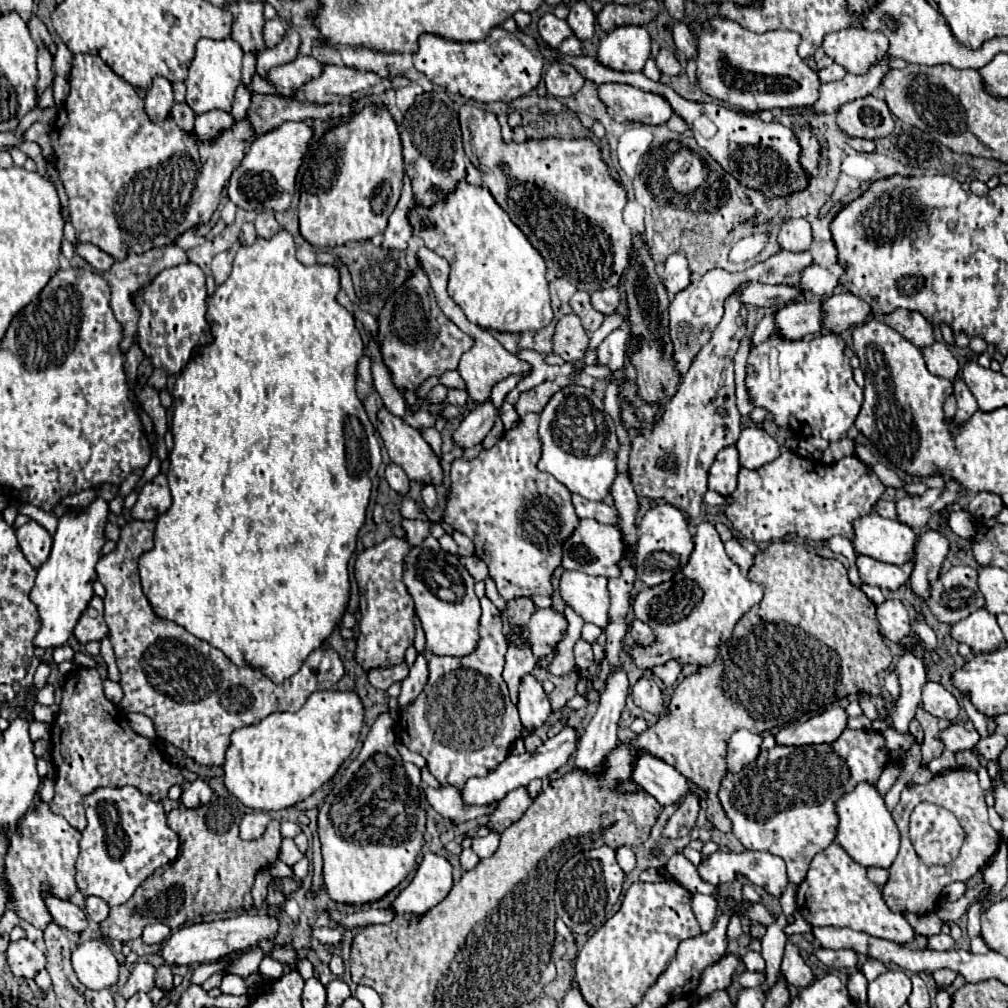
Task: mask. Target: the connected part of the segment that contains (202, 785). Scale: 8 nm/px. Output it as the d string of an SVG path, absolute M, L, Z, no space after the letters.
M200 778L194 780L190 784L190 788L184 790L182 796L180 796L180 800L186 808L196 808L196 806L202 806L202 804L208 804L210 798L212 798L212 788L208 786L208 782L204 782Z

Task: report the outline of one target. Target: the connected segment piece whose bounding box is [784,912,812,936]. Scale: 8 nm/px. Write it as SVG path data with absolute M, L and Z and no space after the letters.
M794 912L794 918L796 920L792 924L784 926L784 934L792 936L792 934L810 934L812 932L812 926L808 922L804 922L804 918L802 918L800 912Z

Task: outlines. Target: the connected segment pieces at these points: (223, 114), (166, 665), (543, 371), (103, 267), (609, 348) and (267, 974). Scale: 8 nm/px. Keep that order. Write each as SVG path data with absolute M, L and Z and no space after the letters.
M210 110L208 114L200 114L196 116L196 124L194 124L194 134L204 142L204 144L210 144L210 140L230 128L234 124L234 116L226 110Z
M142 520L128 522L122 528L122 538L118 542L118 548L102 556L100 562L96 564L98 580L106 588L104 618L110 628L110 640L122 674L120 686L124 690L124 698L120 702L120 708L126 712L146 714L154 722L156 734L166 742L170 742L172 746L176 746L178 750L182 750L194 762L202 766L224 766L226 750L230 746L230 734L234 730L256 724L262 718L270 716L272 712L300 710L314 690L330 690L338 684L338 680L344 676L344 664L338 652L324 642L320 648L310 652L310 656L304 660L302 668L294 676L290 676L284 684L274 684L258 668L232 664L218 648L210 646L204 640L198 640L176 622L160 618L154 612L150 600L146 598L138 576L138 558L154 548L154 526L156 522L142 522Z
M520 350L518 358L531 365L531 373L521 380L504 398L504 401L514 404L519 398L519 393L526 392L545 380L553 381L558 376L568 376L576 370L571 362L566 362L562 366L552 366L547 364L538 352L534 350Z
M78 244L76 252L78 252L90 266L94 266L98 272L110 270L110 266L112 266L112 262L114 262L112 256L108 256L106 252L102 252L100 248L96 248L94 244Z
M622 326L614 330L606 340L598 346L598 364L606 364L610 370L618 372L624 368L626 356L626 342L628 342L628 328Z
M264 958L262 964L260 964L260 974L264 976L266 982L272 982L272 980L282 976L282 964L272 960L272 958Z

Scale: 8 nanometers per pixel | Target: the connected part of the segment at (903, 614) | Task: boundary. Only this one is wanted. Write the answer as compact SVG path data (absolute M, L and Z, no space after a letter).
M884 600L878 606L876 616L880 622L880 632L890 642L900 642L906 634L910 634L910 618L900 600Z

